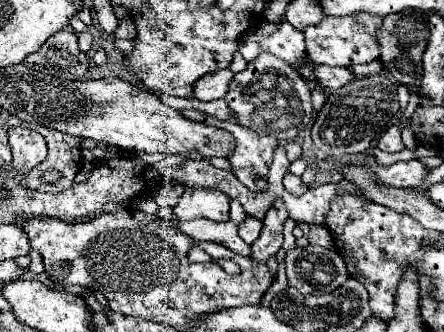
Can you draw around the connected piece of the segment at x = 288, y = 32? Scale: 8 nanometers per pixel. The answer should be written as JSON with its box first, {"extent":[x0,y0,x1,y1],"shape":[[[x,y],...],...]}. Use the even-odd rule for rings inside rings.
{"extent":[238,21,306,63],"shape":[[[262,21],[258,27],[248,29],[240,37],[238,51],[247,62],[268,51],[288,63],[294,63],[302,55],[306,55],[304,33],[294,29],[288,21],[276,21],[276,23]]]}

